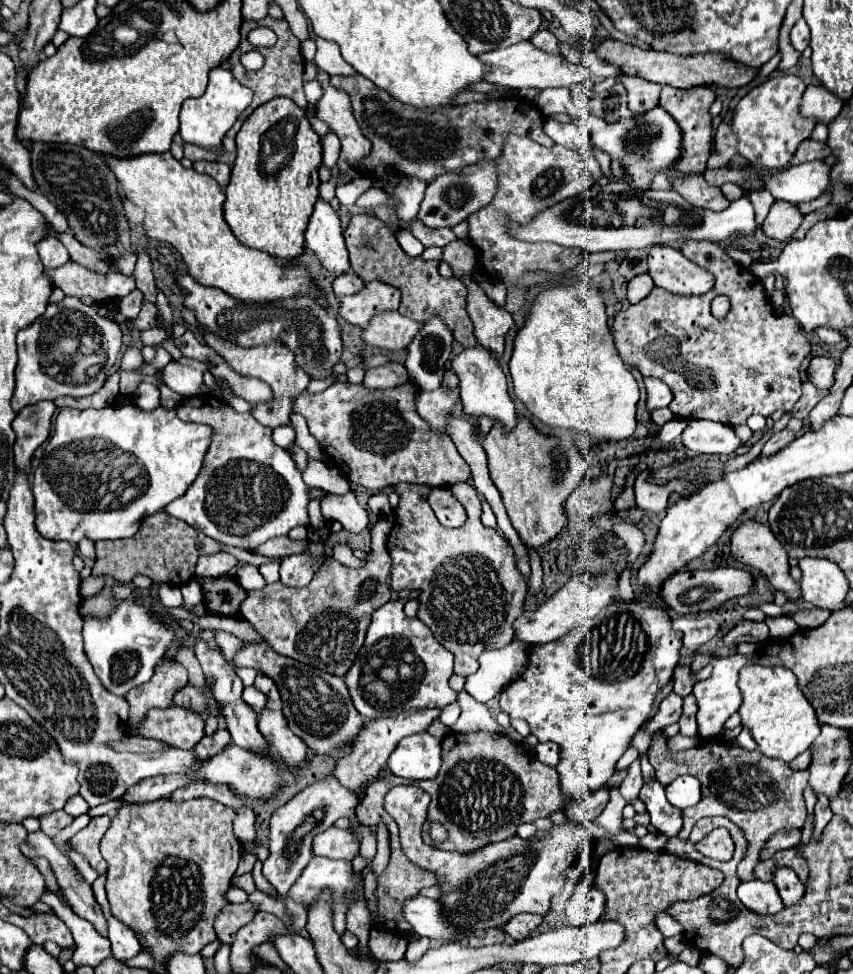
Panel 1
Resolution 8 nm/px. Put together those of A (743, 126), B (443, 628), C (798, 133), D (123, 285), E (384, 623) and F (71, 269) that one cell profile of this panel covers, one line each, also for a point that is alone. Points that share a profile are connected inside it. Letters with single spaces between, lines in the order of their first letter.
A C
B
D F
E

